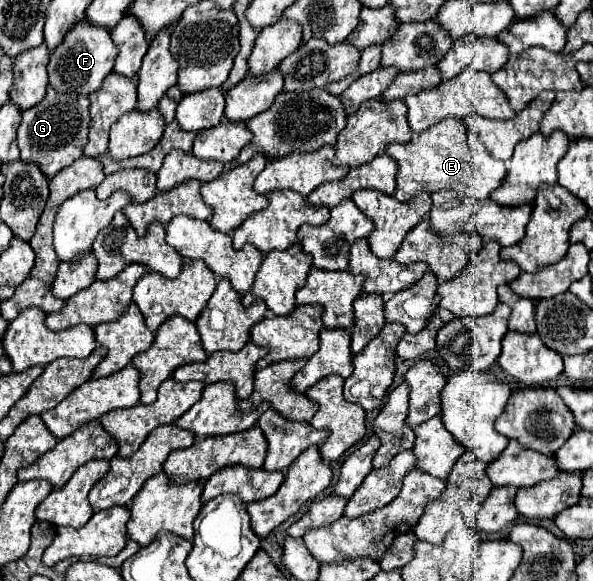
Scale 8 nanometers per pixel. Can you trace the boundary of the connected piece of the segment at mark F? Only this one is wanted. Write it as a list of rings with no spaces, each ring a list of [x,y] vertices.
[[[80,21],[66,33],[62,45],[58,45],[56,51],[50,55],[50,63],[48,63],[50,87],[60,93],[74,93],[88,97],[92,91],[96,91],[102,85],[102,79],[112,71],[116,55],[118,51],[110,39],[110,33],[104,27],[96,27],[96,25],[88,25],[88,21]]]

